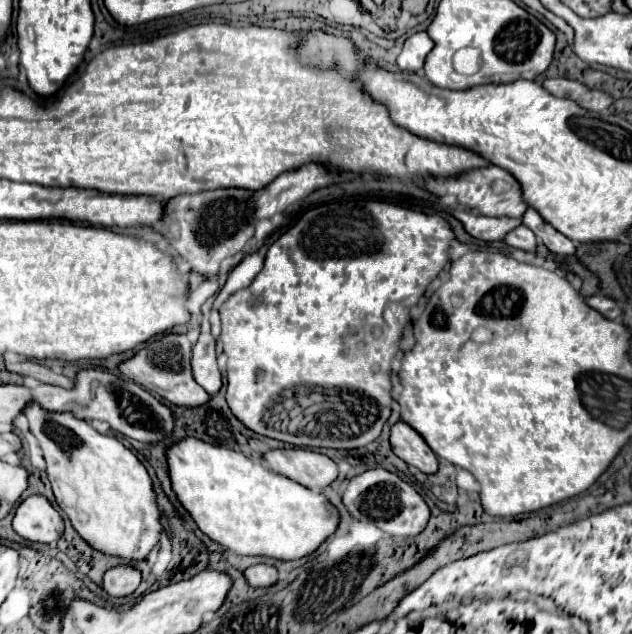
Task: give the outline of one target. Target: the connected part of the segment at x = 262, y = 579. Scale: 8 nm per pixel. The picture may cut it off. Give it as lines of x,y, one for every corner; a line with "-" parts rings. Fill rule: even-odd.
254,564
244,570
244,578
250,586
270,586
278,580
276,568
270,564

